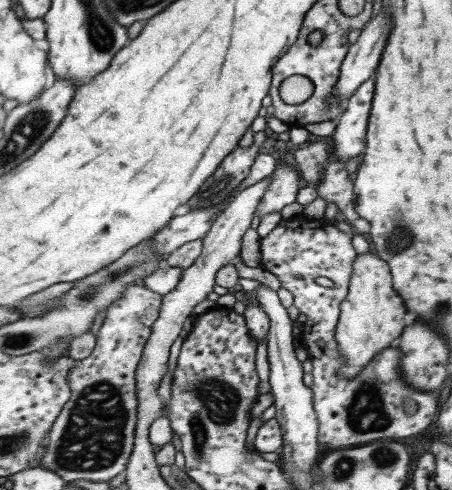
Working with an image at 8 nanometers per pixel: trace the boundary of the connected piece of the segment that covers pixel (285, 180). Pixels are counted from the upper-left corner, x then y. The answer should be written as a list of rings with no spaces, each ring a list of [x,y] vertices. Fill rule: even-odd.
[[[281,159],[272,174],[273,179],[267,187],[267,193],[263,195],[256,211],[259,218],[269,212],[280,212],[287,204],[297,201],[299,175],[297,174],[297,165],[292,159]]]

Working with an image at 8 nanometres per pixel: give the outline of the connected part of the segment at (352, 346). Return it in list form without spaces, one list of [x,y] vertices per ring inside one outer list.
[[[369,250],[357,254],[351,262],[352,273],[349,278],[349,290],[343,302],[334,329],[337,352],[343,358],[337,374],[345,380],[351,380],[359,370],[376,354],[394,344],[407,325],[409,318],[401,298],[391,288],[389,266]]]

